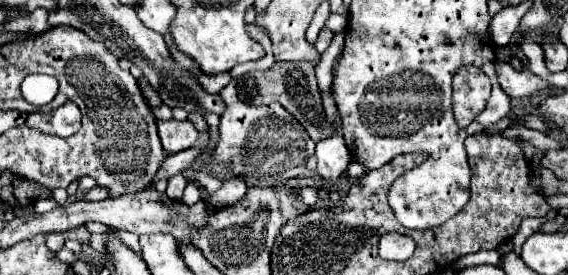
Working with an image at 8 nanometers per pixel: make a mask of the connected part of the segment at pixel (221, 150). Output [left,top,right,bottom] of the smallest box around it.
[205,23,315,188]

